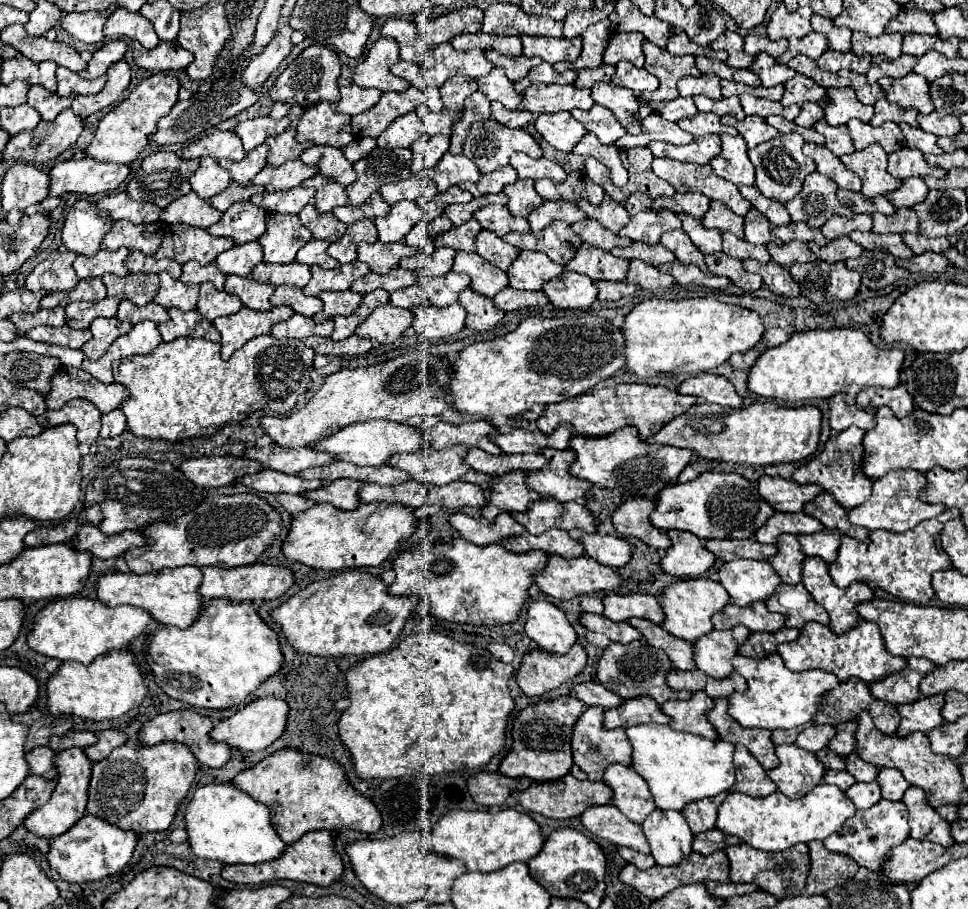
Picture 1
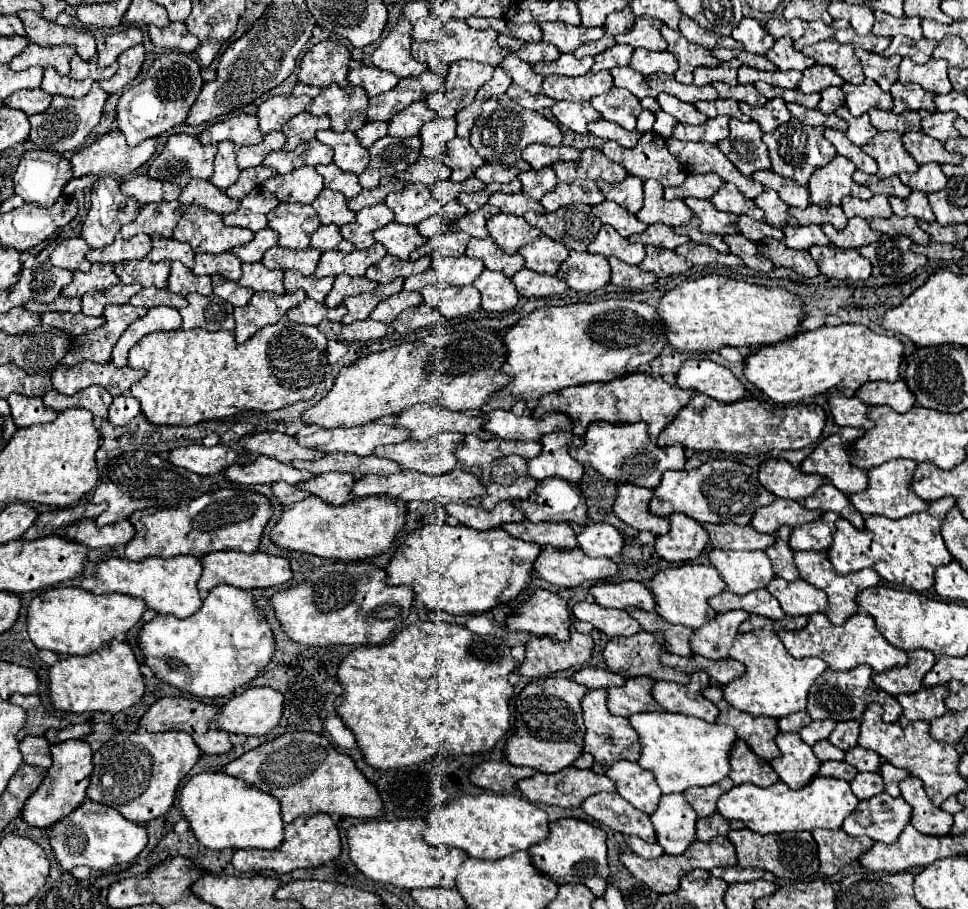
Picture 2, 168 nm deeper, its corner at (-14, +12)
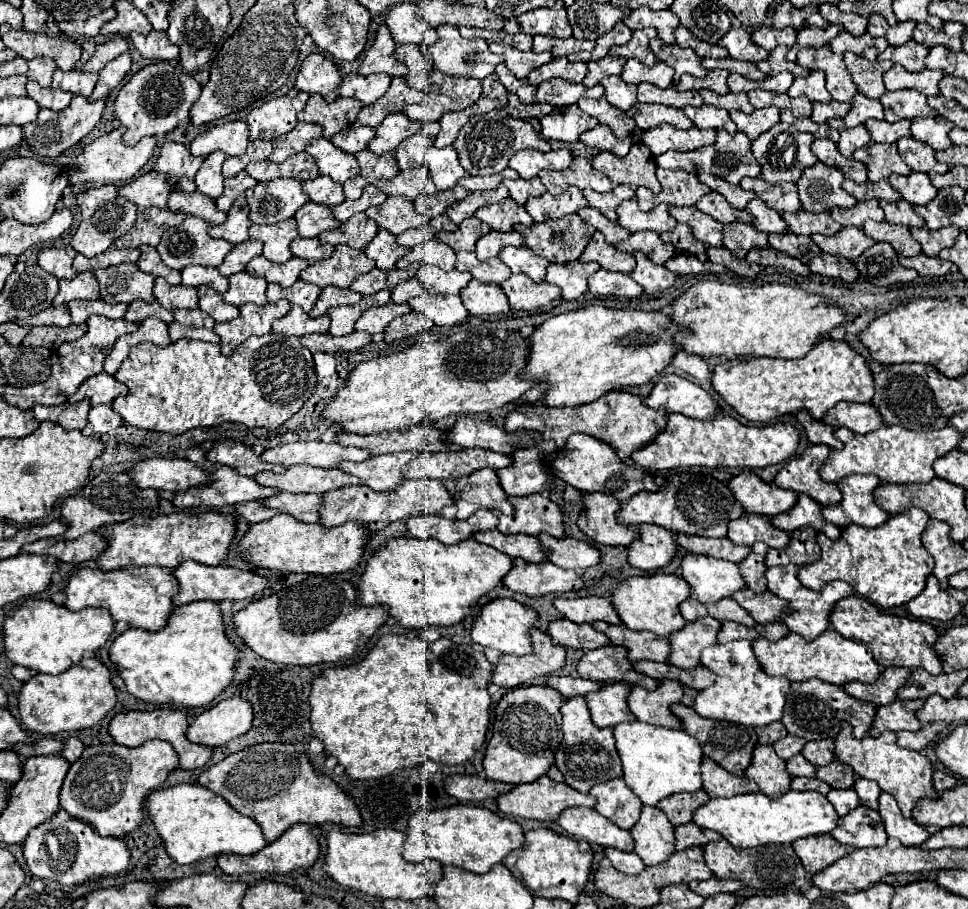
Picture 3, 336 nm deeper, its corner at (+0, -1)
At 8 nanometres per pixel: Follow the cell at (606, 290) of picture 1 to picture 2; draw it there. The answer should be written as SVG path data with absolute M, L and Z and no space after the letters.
M610 259L610 267L612 267L610 283L618 285L618 287L642 289L642 287L648 287L648 285L654 285L656 279L658 279L654 273L646 273L640 267L626 265L620 259Z

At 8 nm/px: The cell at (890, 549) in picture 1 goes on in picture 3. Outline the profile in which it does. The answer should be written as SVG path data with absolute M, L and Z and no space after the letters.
M920 508L902 512L900 516L890 518L878 528L864 528L858 524L848 524L842 528L838 540L830 540L818 532L816 540L822 548L820 560L800 568L798 578L812 590L820 590L824 584L834 580L848 582L860 596L872 600L882 608L902 606L924 590L926 578L934 568L934 560L928 550L922 546L922 532L928 524L928 514Z

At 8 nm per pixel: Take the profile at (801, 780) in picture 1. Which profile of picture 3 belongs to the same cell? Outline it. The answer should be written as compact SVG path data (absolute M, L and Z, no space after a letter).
M758 744L754 748L752 764L748 766L746 778L754 780L762 794L768 798L778 798L790 790L792 776L786 770L786 762L776 756L772 746Z

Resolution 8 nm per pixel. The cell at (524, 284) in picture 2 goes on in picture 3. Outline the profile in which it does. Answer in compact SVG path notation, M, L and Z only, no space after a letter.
M512 274L504 284L500 284L504 294L508 296L508 302L514 310L536 310L552 300L560 298L560 288L548 284L548 282L532 282L526 274Z

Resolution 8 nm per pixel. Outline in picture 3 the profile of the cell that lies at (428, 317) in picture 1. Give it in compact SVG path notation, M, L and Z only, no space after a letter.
M420 294L408 302L414 310L424 312L438 326L452 326L464 320L466 308L462 306L460 296L450 294Z

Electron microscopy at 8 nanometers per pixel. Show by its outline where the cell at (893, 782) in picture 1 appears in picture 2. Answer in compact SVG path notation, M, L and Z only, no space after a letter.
M882 763L878 773L880 773L882 779L884 779L884 791L886 791L888 795L892 795L892 797L900 797L898 783L900 783L902 779L906 779L908 773L902 771L902 769L898 769L898 767L894 767L894 765L890 765L890 763Z

